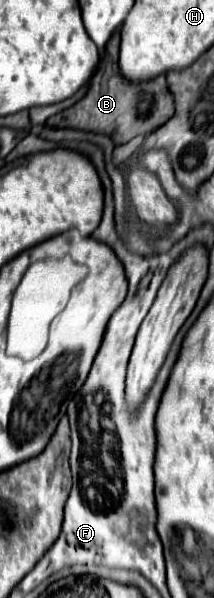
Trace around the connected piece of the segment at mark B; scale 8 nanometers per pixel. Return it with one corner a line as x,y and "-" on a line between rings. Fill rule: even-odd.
116,31
102,51
100,65
90,79
90,87
86,95
66,111
50,117
46,121
48,127
76,127
86,131
100,131
110,135
114,143
120,145
136,135
152,133
162,123
166,123
170,115
174,115
174,101
166,87
166,75
158,75
158,79
152,79
148,83
136,83
136,85
134,81
128,81
118,67
118,41
120,41
120,33

